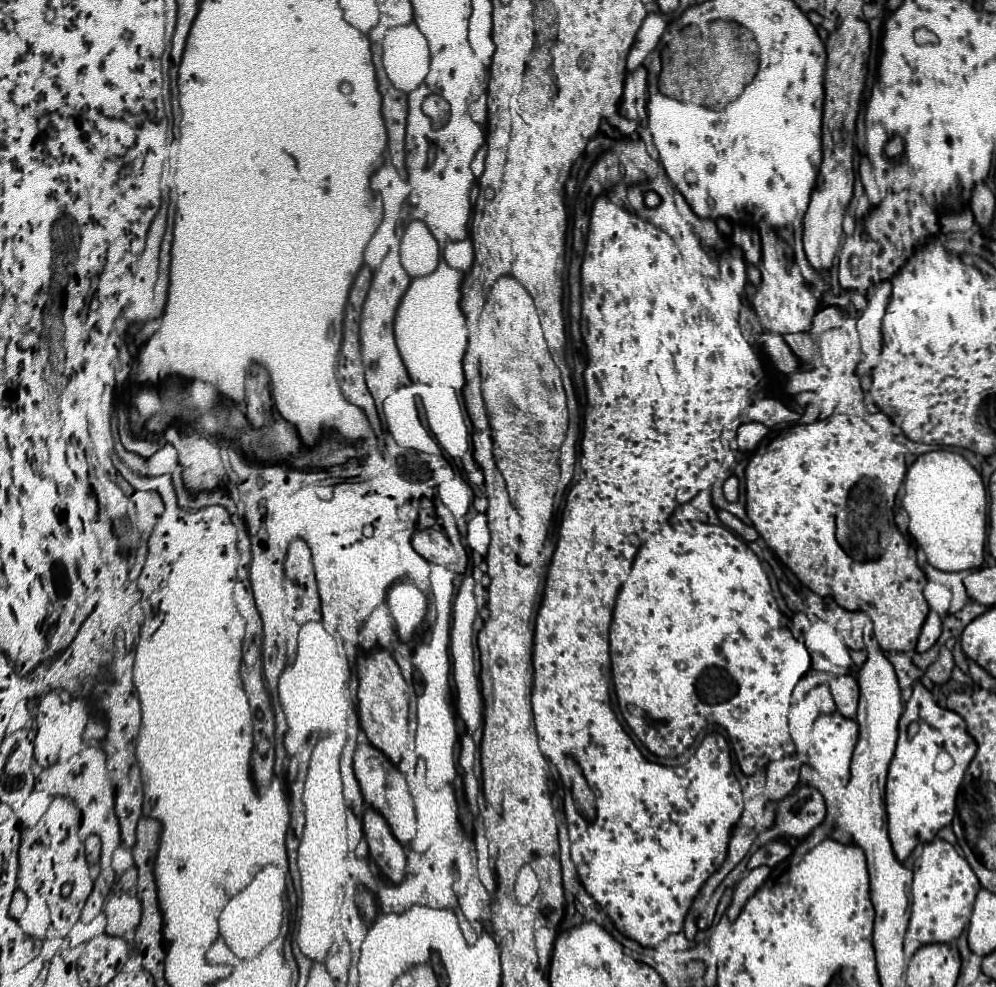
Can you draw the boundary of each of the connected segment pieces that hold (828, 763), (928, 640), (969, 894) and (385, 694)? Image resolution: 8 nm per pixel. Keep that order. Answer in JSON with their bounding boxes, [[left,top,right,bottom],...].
[[810,712,858,784],[916,612,942,652],[904,840,980,956],[358,650,408,764]]

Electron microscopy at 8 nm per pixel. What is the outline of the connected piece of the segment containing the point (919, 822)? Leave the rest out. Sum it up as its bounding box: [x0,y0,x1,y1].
[886,682,976,862]

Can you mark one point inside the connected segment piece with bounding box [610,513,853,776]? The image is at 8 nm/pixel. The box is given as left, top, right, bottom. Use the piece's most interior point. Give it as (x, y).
(697, 638)

